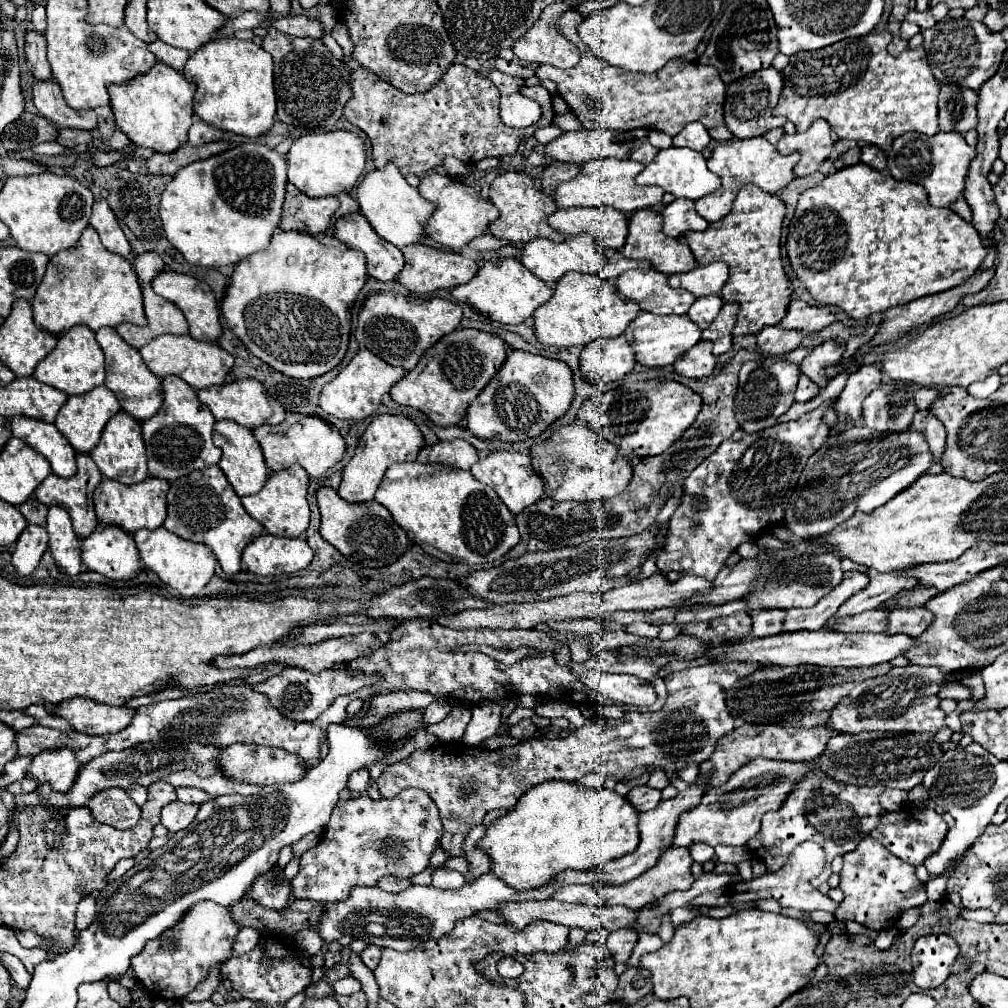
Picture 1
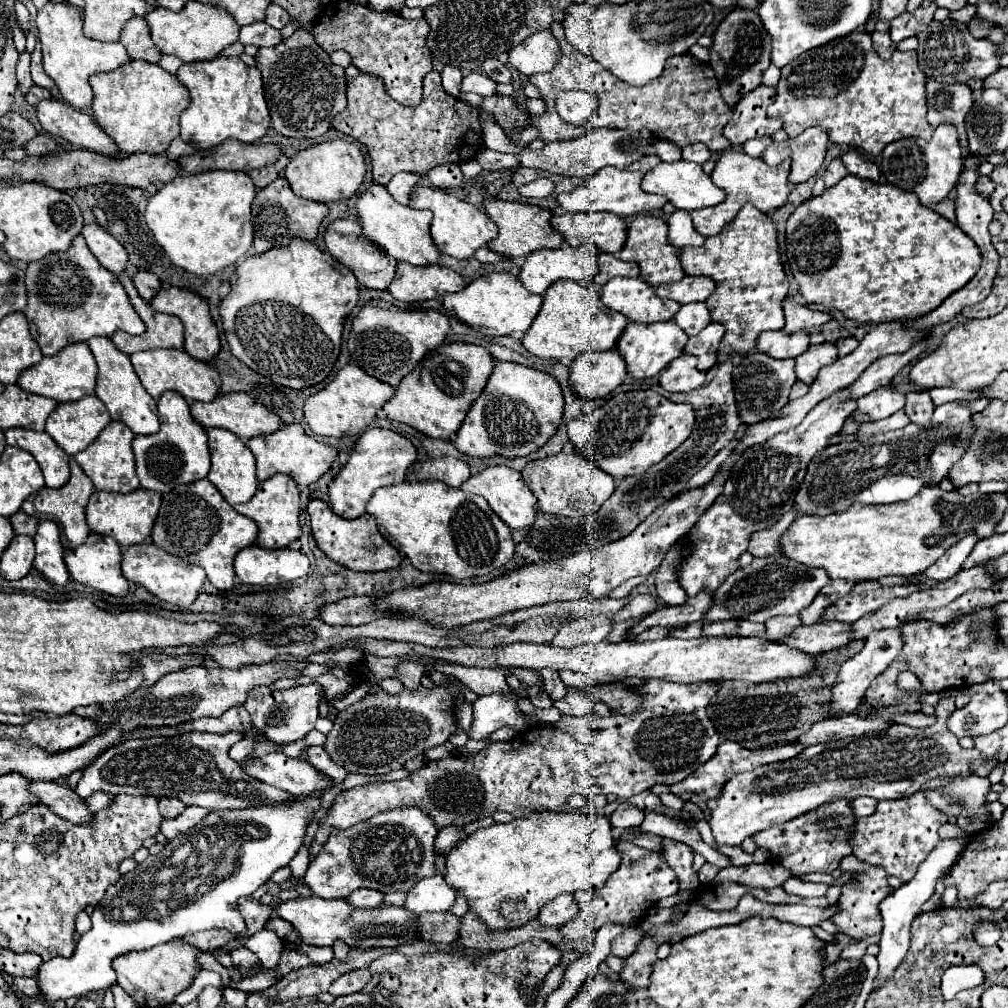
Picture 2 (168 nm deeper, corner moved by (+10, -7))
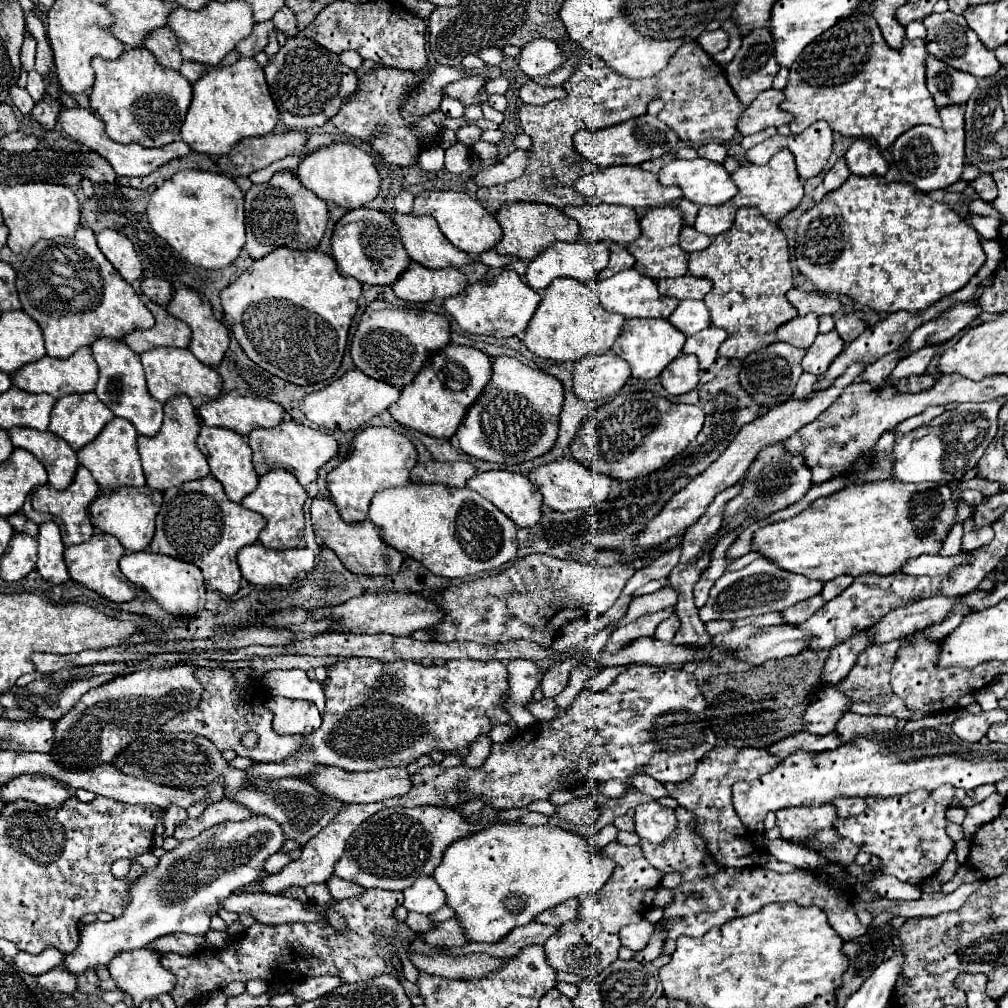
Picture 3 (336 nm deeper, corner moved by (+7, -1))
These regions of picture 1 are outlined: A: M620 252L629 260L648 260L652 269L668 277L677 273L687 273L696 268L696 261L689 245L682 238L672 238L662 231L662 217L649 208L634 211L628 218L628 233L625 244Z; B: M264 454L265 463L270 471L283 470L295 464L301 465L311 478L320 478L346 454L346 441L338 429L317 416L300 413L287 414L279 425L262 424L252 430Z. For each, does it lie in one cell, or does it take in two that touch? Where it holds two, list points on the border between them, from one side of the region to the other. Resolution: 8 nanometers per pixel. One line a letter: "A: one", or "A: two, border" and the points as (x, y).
A: one
B: one

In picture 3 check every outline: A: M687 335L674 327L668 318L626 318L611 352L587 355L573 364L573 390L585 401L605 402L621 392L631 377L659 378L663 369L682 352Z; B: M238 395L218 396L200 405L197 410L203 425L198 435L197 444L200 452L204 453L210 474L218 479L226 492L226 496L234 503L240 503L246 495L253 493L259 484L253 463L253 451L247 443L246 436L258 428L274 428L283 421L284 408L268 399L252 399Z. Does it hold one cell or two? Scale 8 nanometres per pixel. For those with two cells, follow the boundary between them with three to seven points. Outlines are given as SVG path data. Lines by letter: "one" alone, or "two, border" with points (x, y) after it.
A: two, border (611, 352), (615, 352), (628, 364), (631, 376)
B: two, border (203, 424), (229, 428), (245, 437)

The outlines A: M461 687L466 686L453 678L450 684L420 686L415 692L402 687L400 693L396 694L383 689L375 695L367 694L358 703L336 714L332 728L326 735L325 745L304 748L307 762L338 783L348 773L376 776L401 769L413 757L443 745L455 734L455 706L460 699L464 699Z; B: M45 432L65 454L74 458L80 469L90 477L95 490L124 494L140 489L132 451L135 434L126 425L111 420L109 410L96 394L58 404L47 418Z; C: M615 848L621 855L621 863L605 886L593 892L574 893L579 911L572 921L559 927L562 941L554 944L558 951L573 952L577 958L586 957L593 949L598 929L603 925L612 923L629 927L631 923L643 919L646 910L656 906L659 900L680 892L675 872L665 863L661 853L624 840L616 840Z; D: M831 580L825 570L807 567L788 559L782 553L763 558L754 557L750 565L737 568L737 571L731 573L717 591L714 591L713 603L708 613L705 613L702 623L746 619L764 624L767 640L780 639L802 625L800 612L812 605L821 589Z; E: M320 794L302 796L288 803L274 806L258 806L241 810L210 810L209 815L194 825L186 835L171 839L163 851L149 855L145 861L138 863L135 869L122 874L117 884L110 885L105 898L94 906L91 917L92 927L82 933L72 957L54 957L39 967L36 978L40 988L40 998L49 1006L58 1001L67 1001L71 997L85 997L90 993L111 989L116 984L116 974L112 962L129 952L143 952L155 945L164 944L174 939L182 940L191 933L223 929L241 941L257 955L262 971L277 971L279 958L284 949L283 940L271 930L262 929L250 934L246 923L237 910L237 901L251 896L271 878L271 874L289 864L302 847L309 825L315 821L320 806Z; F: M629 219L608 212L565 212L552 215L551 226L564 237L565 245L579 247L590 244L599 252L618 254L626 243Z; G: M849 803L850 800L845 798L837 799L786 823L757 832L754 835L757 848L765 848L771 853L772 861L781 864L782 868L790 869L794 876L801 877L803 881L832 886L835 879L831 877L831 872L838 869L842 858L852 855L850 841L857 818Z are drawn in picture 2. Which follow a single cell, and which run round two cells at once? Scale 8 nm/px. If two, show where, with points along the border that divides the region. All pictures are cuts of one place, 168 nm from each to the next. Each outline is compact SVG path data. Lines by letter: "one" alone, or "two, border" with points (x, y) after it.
A: two, border (322, 746), (328, 756), (348, 772)
B: two, border (112, 420), (93, 440), (74, 457)
C: one
D: two, border (799, 613), (771, 616), (764, 624)
E: one
F: one
G: two, border (829, 874), (816, 871), (805, 873), (801, 877)

